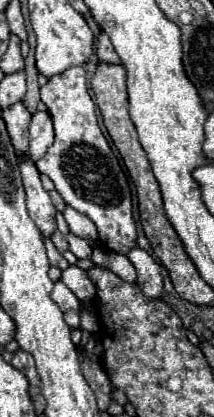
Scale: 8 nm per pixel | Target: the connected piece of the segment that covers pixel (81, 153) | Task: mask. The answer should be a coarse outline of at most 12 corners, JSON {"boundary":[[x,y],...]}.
{"boundary":[[85,69],[49,79],[37,161],[107,249],[137,245],[131,189]]}

